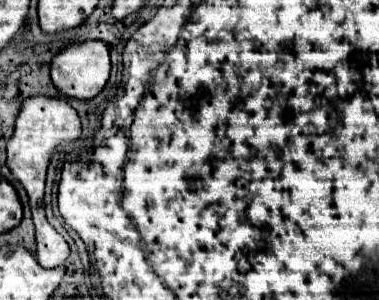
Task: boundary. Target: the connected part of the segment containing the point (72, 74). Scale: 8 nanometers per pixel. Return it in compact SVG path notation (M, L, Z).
M86 41L86 43L76 43L60 51L52 59L52 83L58 89L62 97L72 97L80 101L90 101L102 89L106 87L106 81L110 77L110 53L108 47L102 41Z

